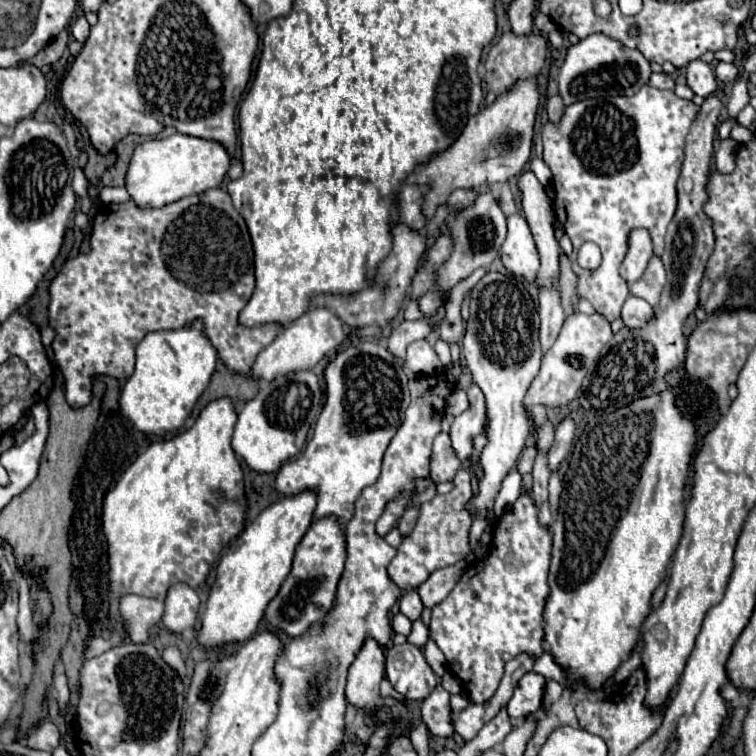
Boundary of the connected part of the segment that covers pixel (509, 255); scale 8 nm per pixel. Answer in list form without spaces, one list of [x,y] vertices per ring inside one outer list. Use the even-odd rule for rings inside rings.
[[[520,213],[508,217],[508,237],[500,247],[500,259],[510,273],[526,277],[528,281],[536,279],[540,267],[538,251],[530,227]]]

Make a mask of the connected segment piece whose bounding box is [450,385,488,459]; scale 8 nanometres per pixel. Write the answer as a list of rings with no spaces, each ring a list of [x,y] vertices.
[[[472,385],[468,389],[470,407],[458,415],[450,429],[452,449],[458,455],[458,459],[468,459],[474,451],[474,437],[480,433],[486,433],[488,427],[488,415],[486,415],[486,399],[478,385]]]

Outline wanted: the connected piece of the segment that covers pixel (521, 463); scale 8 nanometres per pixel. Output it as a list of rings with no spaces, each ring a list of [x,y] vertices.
[[[526,447],[518,459],[518,465],[516,465],[516,471],[520,475],[526,475],[532,471],[532,465],[534,465],[534,459],[536,459],[536,447]]]

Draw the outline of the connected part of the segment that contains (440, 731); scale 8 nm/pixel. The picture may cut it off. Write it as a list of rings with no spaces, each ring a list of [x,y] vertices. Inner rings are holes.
[[[442,685],[434,689],[434,693],[422,701],[422,717],[436,737],[454,737],[452,727],[452,707],[450,707],[450,693],[444,691]]]

